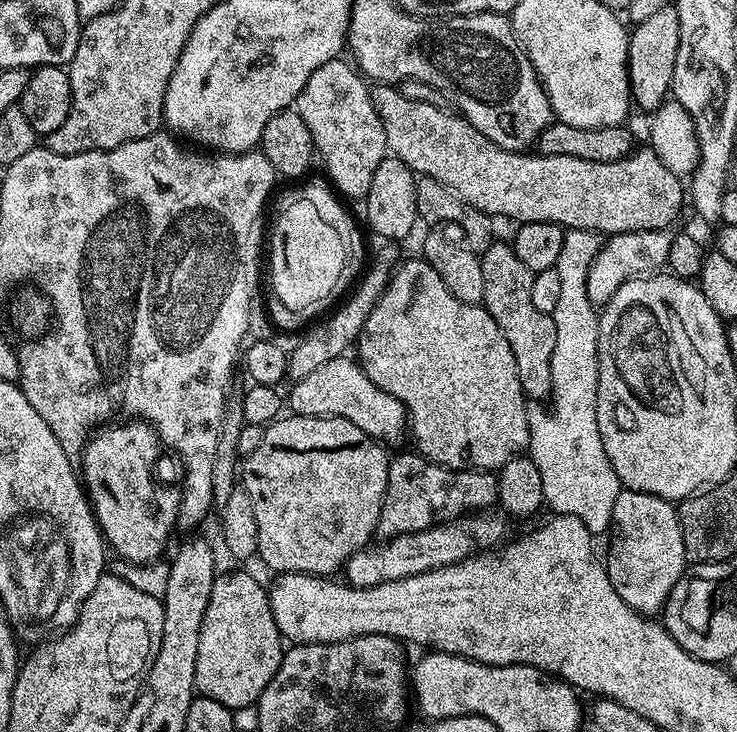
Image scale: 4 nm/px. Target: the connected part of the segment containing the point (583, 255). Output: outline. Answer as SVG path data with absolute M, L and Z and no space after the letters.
M569 228L561 235L555 268L562 278L562 298L558 298L558 306L551 312L558 334L550 360L552 409L547 412L540 402L529 407L526 449L534 466L538 466L538 474L542 474L545 505L552 507L553 513L578 518L593 534L609 531L614 498L622 490L618 474L610 466L610 458L606 458L596 413L600 318L597 305L587 294L587 276L601 247L601 233L589 228Z

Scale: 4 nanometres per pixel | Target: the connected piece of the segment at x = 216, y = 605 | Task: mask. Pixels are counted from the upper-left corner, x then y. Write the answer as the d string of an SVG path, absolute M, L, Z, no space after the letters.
M221 571L212 583L210 600L198 634L198 656L194 666L195 691L233 710L251 709L259 701L262 690L266 690L270 678L274 678L285 651L286 644L274 622L265 585L260 585L248 572Z

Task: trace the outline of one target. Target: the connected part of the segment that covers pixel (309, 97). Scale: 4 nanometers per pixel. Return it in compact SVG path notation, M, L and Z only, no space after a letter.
M337 58L326 62L326 66L318 66L318 70L310 74L310 82L302 86L294 110L310 130L313 149L324 155L324 164L328 167L327 179L334 185L335 191L341 197L349 196L356 200L359 196L360 199L367 197L370 178L374 178L378 162L384 160L388 143L384 123L372 105L369 85L362 79L361 73L349 64L344 58Z

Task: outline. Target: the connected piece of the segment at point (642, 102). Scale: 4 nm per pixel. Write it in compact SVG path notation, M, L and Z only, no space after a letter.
M664 3L651 18L631 29L628 38L628 76L632 79L632 98L637 109L653 113L663 104L672 86L672 75L678 58L680 26L678 10L671 3Z

